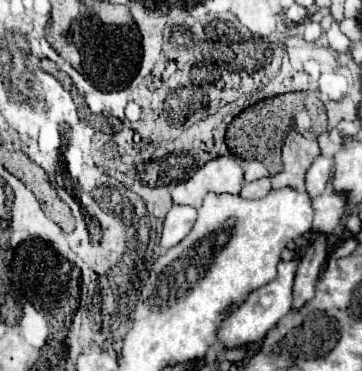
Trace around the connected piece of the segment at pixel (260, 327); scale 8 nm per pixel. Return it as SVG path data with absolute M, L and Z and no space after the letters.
M306 235L306 241L300 247L300 251L296 253L296 257L292 261L280 261L280 265L278 265L278 277L274 281L262 285L254 293L250 293L250 297L244 301L244 305L240 305L222 323L222 329L218 331L218 341L224 347L230 347L232 349L232 347L242 347L242 345L248 345L248 343L258 341L260 337L264 337L292 309L292 283L294 283L294 275L296 275L296 269L298 269L300 261L306 255L306 251L308 251L310 245L312 245L312 239L310 239L310 235Z

